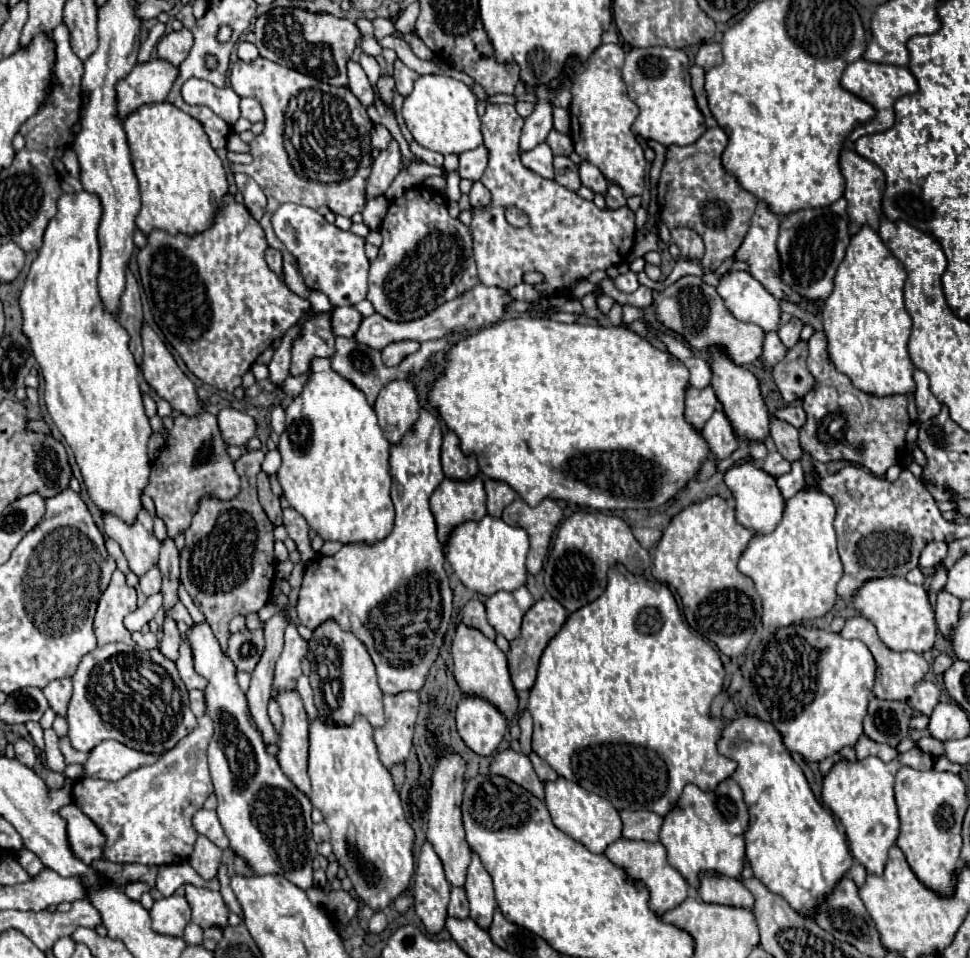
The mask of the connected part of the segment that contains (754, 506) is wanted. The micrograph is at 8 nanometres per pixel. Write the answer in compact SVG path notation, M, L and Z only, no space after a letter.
M746 463L746 465L734 465L732 469L728 469L724 475L724 481L736 501L736 521L740 525L752 529L756 535L766 535L766 533L774 531L774 527L778 525L778 519L782 519L782 511L784 511L784 499L780 495L776 479L766 475L762 469Z

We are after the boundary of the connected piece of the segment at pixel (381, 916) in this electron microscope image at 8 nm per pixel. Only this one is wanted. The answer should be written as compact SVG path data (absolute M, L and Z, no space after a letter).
M377 911L369 921L368 930L371 933L379 934L387 927L387 925L388 921L385 914L382 911Z

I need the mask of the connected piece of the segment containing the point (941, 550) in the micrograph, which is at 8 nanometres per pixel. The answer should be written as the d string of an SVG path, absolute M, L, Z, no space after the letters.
M930 541L924 549L922 549L922 553L920 553L920 567L922 569L926 569L926 567L936 567L944 557L946 557L946 551L948 551L948 547L946 547L946 543L940 543L940 541Z

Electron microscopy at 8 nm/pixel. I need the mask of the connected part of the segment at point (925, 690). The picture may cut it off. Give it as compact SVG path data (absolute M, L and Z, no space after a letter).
M920 681L914 687L914 695L908 701L916 711L920 711L924 715L930 715L930 711L938 703L938 697L940 697L940 689L932 681Z

